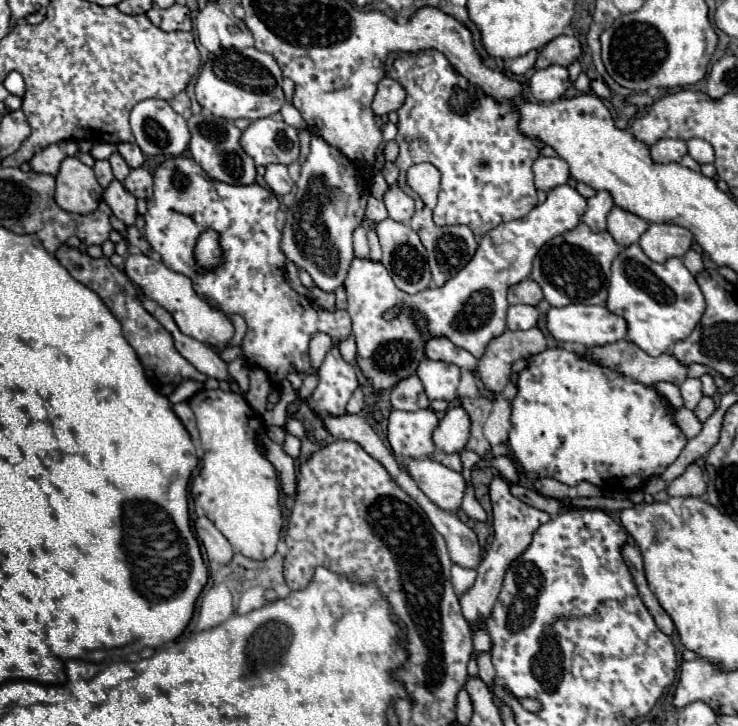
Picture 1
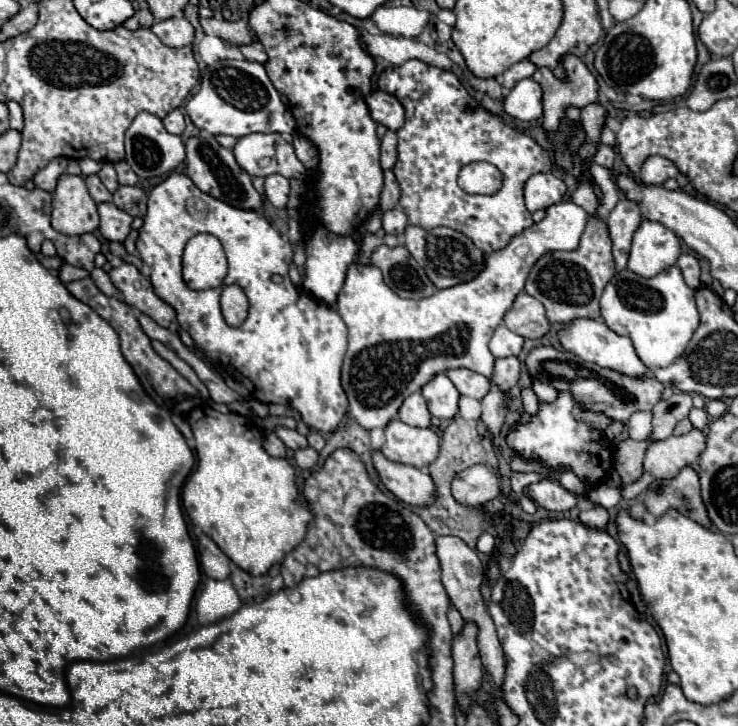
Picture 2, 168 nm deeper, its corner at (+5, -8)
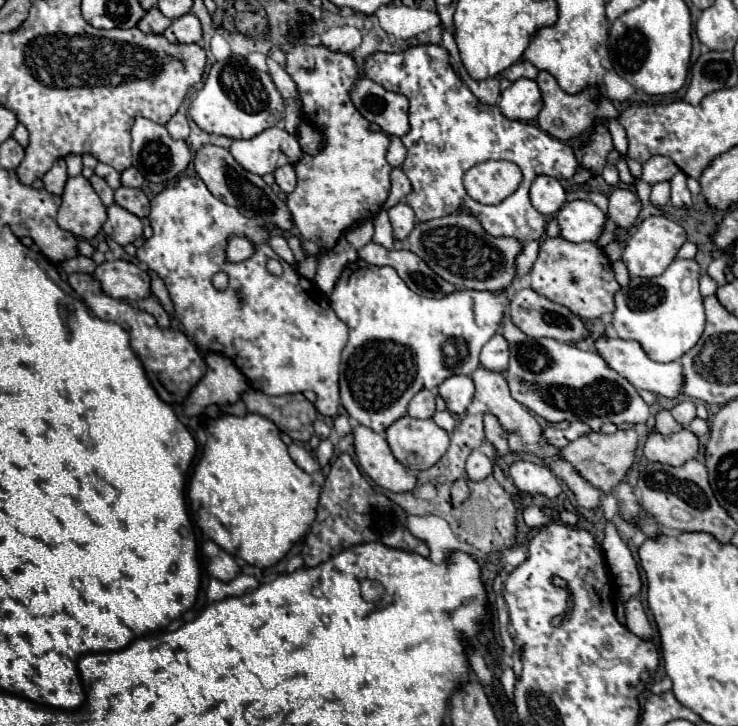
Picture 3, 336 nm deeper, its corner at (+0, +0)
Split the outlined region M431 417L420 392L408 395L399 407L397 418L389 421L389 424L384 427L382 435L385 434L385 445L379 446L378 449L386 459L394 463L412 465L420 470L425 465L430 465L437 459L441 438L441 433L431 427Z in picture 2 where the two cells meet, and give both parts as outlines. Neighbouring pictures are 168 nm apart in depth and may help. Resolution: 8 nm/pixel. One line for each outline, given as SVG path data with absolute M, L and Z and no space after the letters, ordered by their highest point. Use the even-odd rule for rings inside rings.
M420 392L408 395L399 407L397 418L413 427L431 427L431 414Z
M396 418L384 427L383 434L385 445L378 449L389 461L421 470L437 459L441 433L433 427L413 427Z

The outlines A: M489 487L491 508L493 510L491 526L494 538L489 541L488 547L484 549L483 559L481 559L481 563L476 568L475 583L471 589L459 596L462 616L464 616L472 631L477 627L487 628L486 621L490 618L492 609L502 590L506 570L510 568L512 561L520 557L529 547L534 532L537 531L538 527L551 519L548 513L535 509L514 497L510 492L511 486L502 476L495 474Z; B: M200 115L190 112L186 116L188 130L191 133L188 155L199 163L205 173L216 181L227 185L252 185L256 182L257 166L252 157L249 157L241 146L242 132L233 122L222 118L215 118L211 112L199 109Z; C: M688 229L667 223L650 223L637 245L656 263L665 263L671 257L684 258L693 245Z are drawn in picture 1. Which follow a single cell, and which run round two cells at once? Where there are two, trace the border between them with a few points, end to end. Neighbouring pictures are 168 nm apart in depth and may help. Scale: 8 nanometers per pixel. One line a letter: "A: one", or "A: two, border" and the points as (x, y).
A: one
B: one
C: one

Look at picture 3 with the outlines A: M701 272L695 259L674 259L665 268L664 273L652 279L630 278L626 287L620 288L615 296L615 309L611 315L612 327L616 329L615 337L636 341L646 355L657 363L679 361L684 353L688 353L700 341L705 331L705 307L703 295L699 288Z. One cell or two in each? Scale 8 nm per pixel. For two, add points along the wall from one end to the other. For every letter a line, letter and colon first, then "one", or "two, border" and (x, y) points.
A: one

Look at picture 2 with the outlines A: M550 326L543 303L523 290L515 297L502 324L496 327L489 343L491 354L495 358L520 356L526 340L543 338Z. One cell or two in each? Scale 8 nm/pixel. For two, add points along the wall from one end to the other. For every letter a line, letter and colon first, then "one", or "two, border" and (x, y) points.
A: two, border (502, 324), (514, 331), (526, 339)

